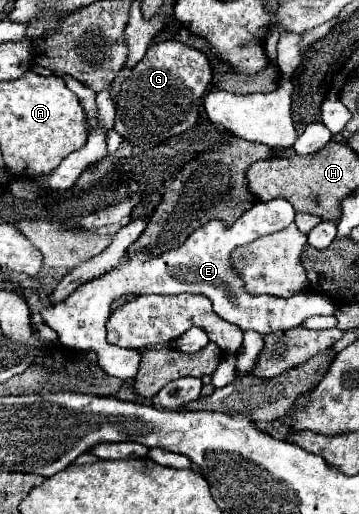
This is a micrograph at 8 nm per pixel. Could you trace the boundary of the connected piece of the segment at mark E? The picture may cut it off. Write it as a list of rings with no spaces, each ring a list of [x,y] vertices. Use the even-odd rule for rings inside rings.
[[[274,199],[268,202],[258,202],[250,211],[246,211],[232,227],[226,227],[222,221],[208,221],[198,227],[180,247],[170,249],[162,255],[152,255],[148,249],[142,249],[134,255],[126,255],[114,269],[100,275],[94,281],[82,283],[70,297],[62,303],[42,309],[42,319],[48,327],[58,333],[62,345],[76,351],[96,351],[100,367],[114,377],[134,379],[138,373],[138,365],[142,359],[142,351],[138,349],[114,347],[106,341],[104,323],[112,311],[112,303],[124,295],[178,295],[178,293],[200,293],[206,295],[214,311],[238,325],[242,331],[254,329],[262,335],[298,327],[306,317],[312,315],[334,315],[336,303],[318,293],[304,293],[288,299],[278,299],[272,295],[246,295],[242,289],[242,281],[230,267],[232,249],[246,245],[262,235],[276,233],[294,223],[296,211],[285,199]]]

